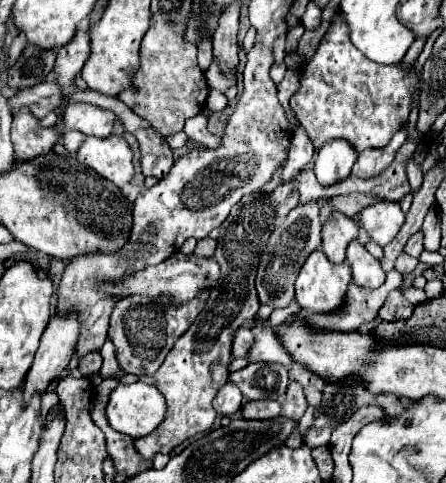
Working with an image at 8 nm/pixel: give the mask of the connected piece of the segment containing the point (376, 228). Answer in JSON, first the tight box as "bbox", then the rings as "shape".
{"bbox":[357,201,405,247],"shape":[[[377,201],[369,207],[365,207],[357,215],[361,227],[369,233],[369,237],[379,245],[385,247],[389,241],[395,239],[397,231],[401,229],[405,215],[399,207],[399,203],[393,201]]]}

